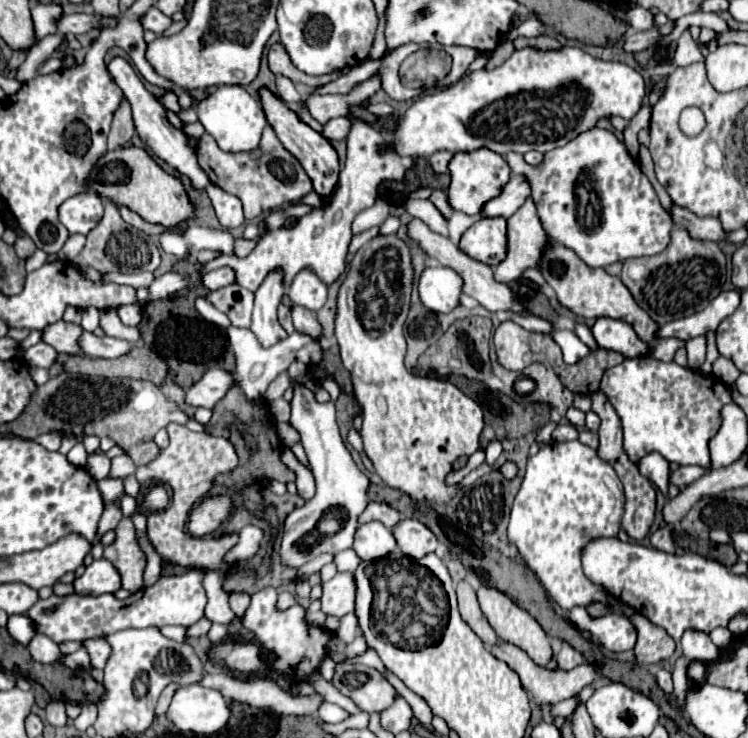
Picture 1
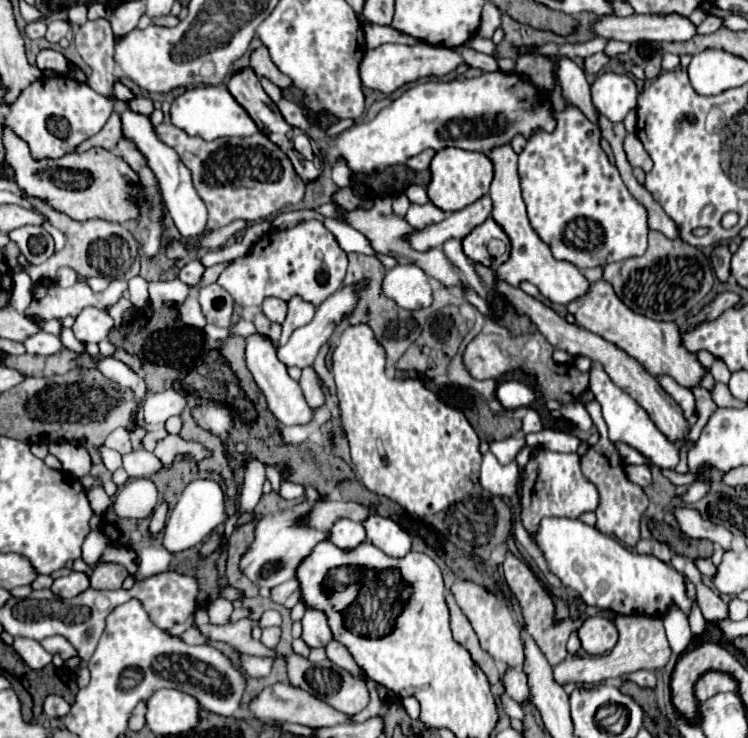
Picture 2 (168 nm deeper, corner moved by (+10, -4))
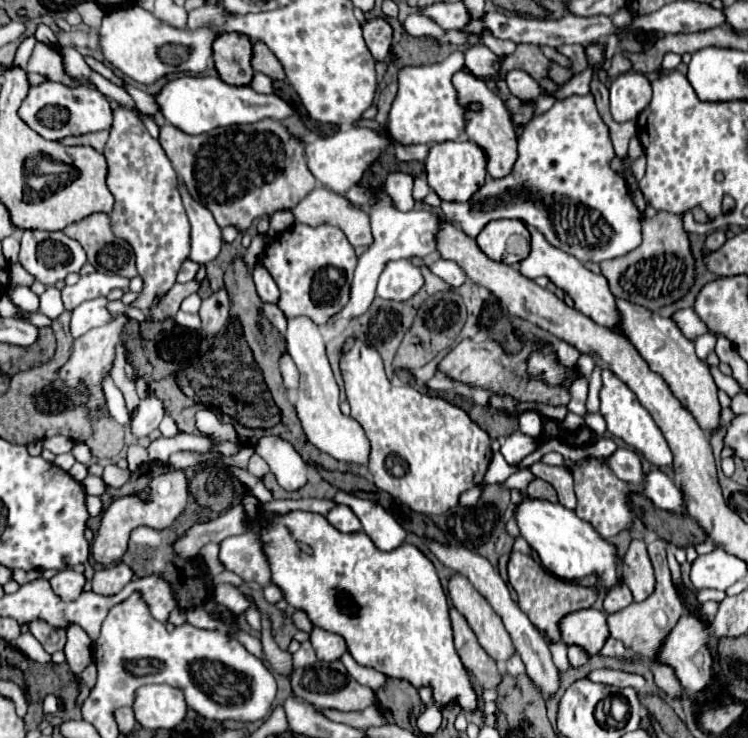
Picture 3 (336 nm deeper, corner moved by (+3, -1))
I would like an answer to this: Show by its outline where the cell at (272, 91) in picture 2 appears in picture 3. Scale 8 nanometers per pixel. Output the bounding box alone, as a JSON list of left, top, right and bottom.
[251,73,275,95]

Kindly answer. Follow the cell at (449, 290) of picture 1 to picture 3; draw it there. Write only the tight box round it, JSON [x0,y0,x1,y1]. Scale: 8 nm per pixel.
[377,261,425,301]

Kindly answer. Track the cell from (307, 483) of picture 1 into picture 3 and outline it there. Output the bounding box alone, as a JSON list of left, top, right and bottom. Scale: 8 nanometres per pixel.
[255,437,309,491]

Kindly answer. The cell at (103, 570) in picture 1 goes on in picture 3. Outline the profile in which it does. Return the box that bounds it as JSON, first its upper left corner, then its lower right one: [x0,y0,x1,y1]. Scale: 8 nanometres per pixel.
[51,569,85,601]

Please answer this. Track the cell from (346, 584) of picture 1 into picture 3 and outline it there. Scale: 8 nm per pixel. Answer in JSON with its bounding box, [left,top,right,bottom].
[309,625,347,661]

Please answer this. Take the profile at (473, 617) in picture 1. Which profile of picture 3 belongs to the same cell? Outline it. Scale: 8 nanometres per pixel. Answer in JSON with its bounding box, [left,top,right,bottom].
[451,607,503,689]

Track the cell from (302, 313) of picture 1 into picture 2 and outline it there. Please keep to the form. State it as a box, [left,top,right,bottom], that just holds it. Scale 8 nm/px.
[262,298,286,322]

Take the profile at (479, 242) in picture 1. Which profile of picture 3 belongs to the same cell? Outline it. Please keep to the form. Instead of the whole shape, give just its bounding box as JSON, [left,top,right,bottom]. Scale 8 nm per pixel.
[477,219,529,265]

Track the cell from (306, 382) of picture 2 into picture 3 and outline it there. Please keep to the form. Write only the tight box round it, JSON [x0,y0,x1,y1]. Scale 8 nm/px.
[285,317,369,465]

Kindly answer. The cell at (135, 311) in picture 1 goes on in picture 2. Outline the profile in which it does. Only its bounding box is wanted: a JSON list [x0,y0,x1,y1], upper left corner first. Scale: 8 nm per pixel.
[72,308,114,342]

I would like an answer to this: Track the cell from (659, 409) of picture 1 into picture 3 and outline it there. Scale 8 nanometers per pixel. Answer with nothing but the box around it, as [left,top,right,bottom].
[599,369,673,467]

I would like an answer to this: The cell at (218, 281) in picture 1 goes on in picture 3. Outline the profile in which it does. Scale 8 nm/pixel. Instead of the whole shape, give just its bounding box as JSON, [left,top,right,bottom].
[177,259,199,283]

